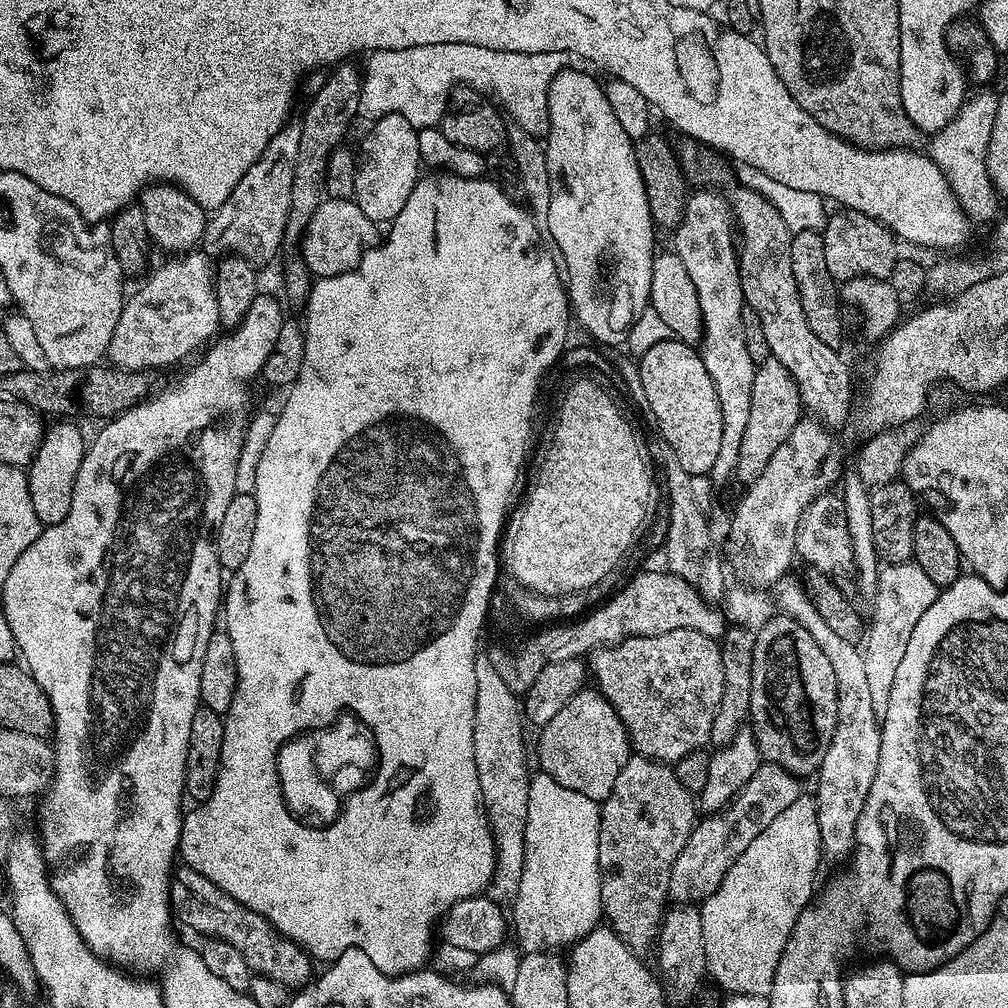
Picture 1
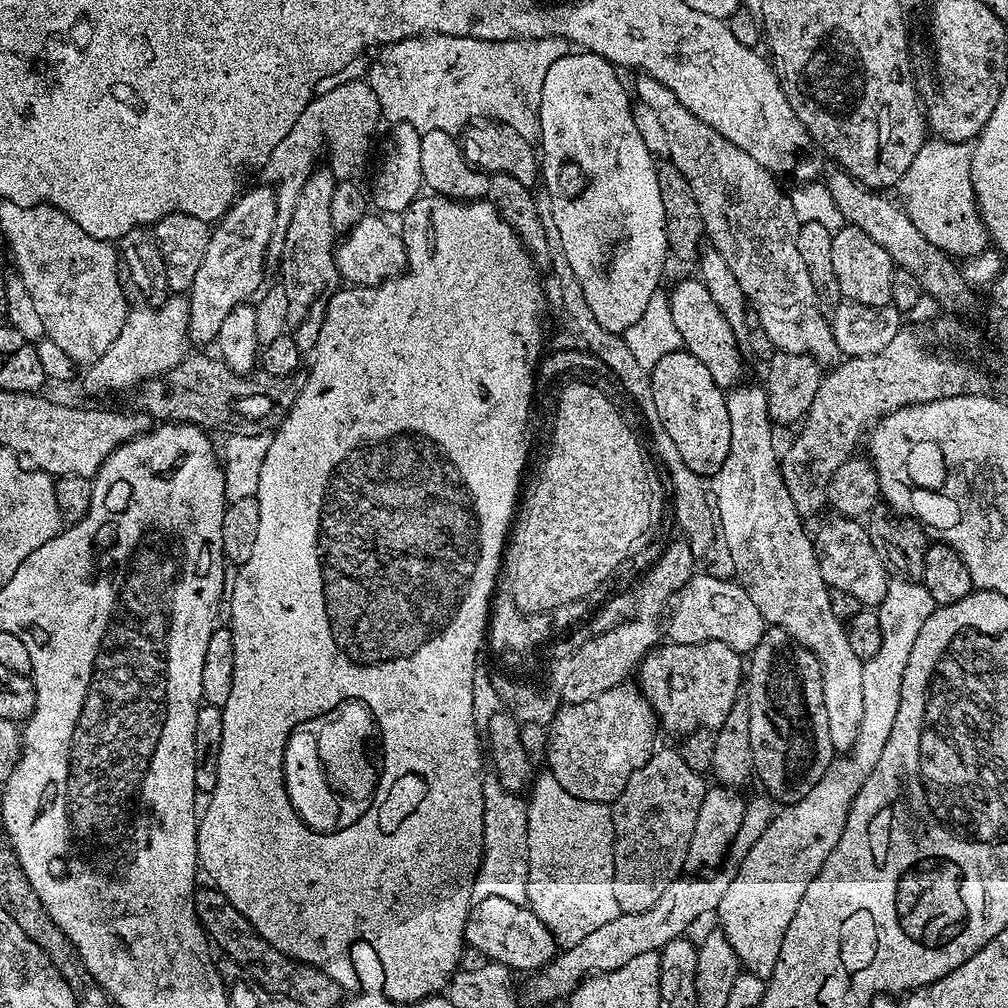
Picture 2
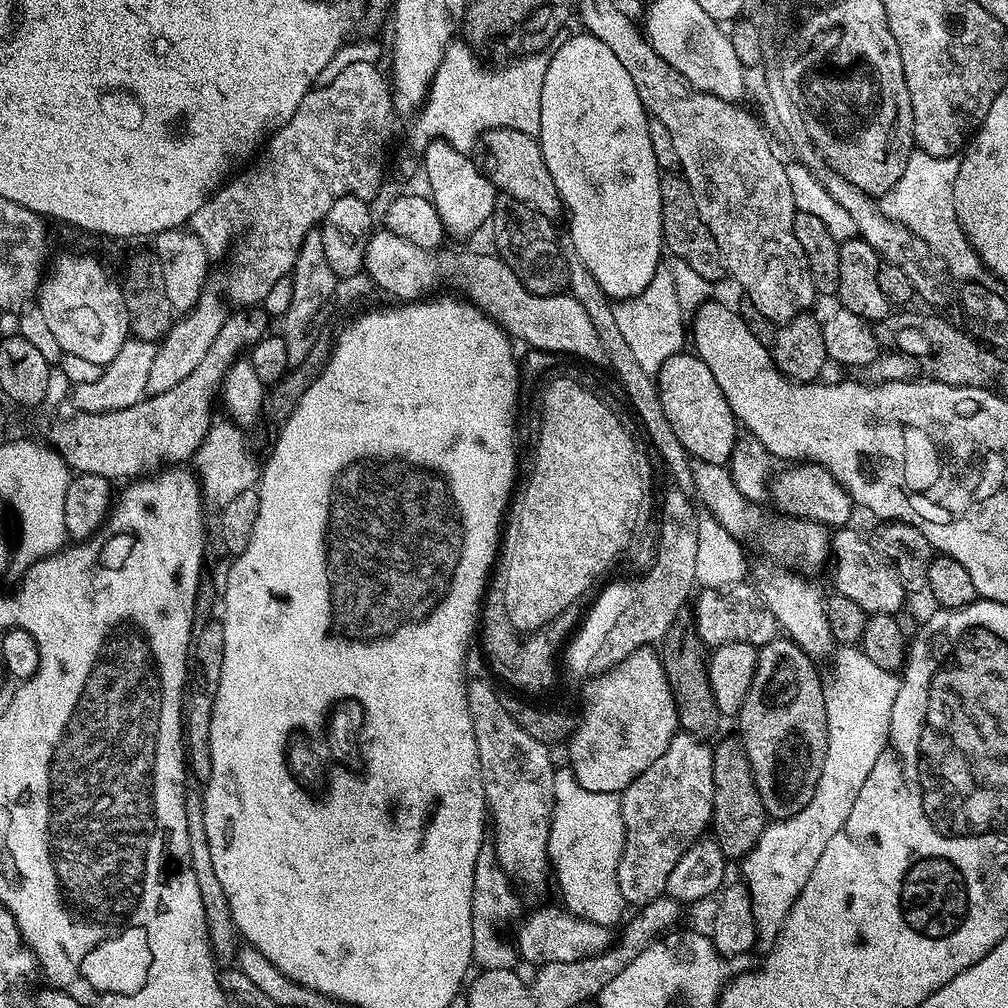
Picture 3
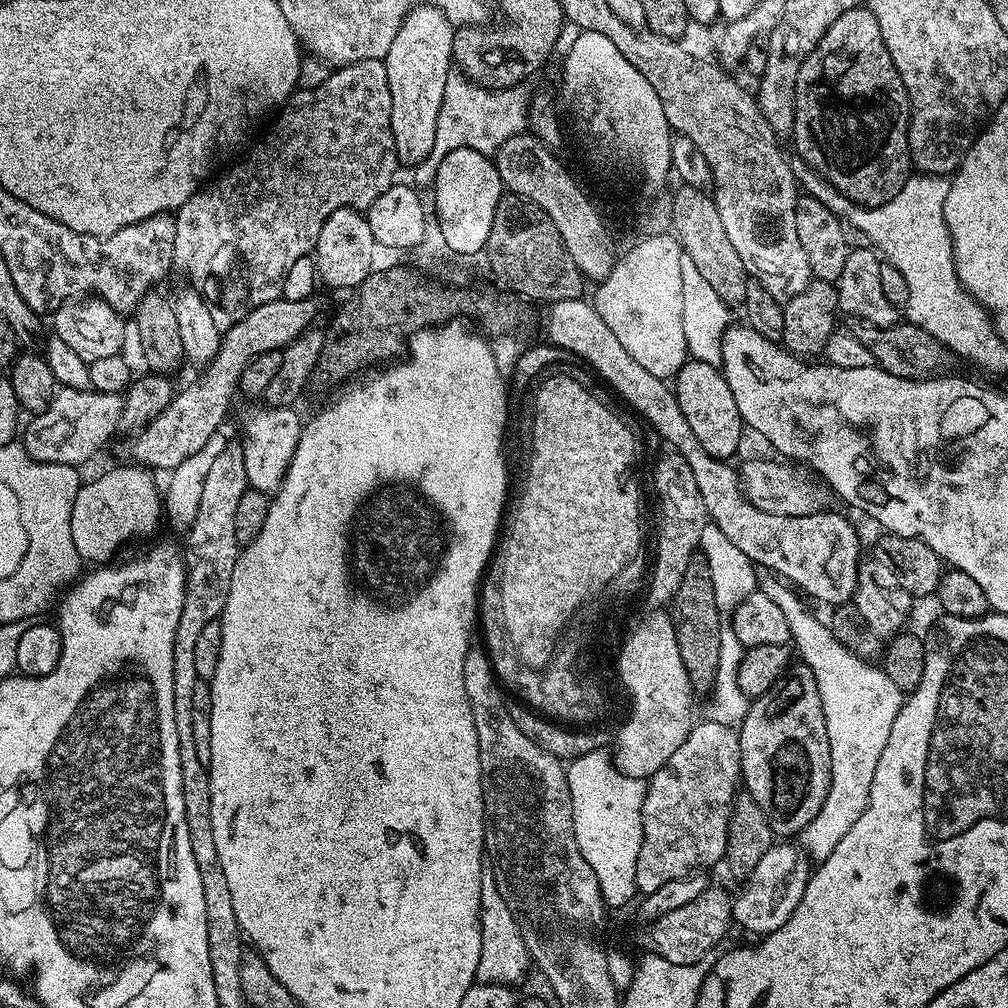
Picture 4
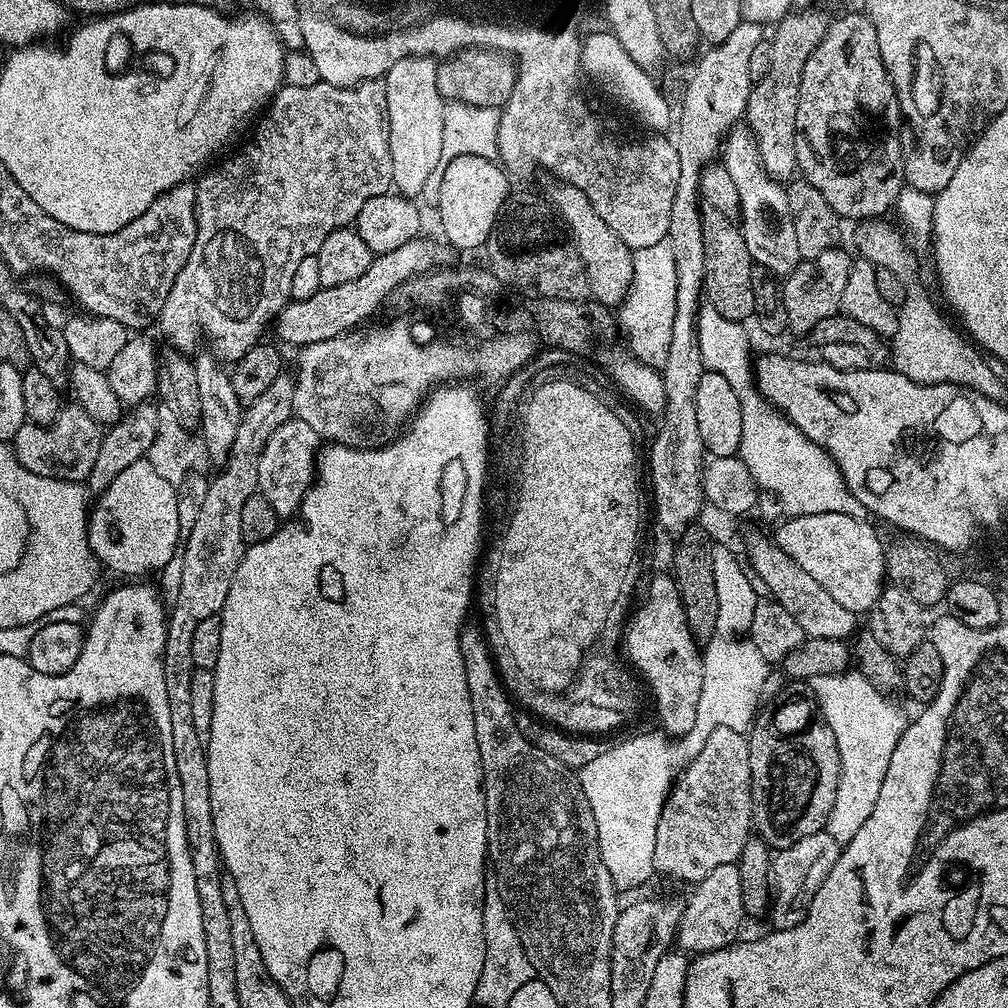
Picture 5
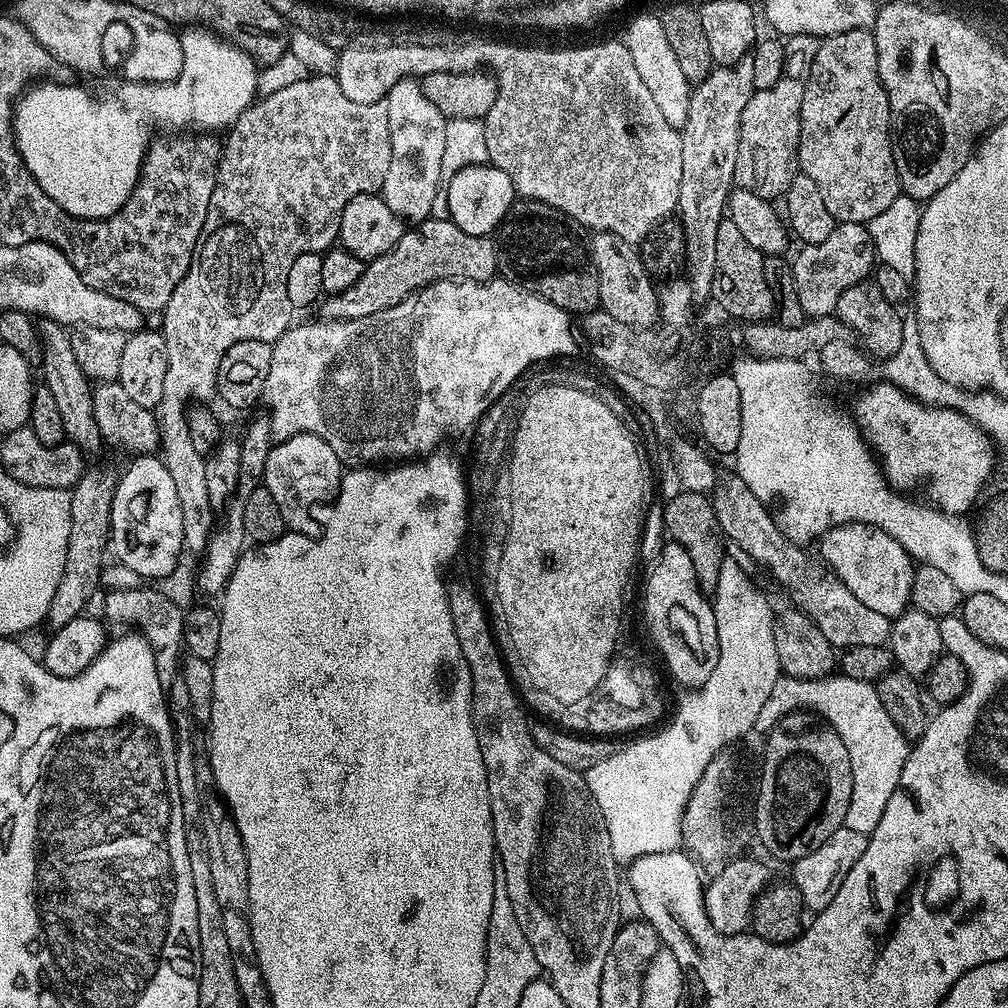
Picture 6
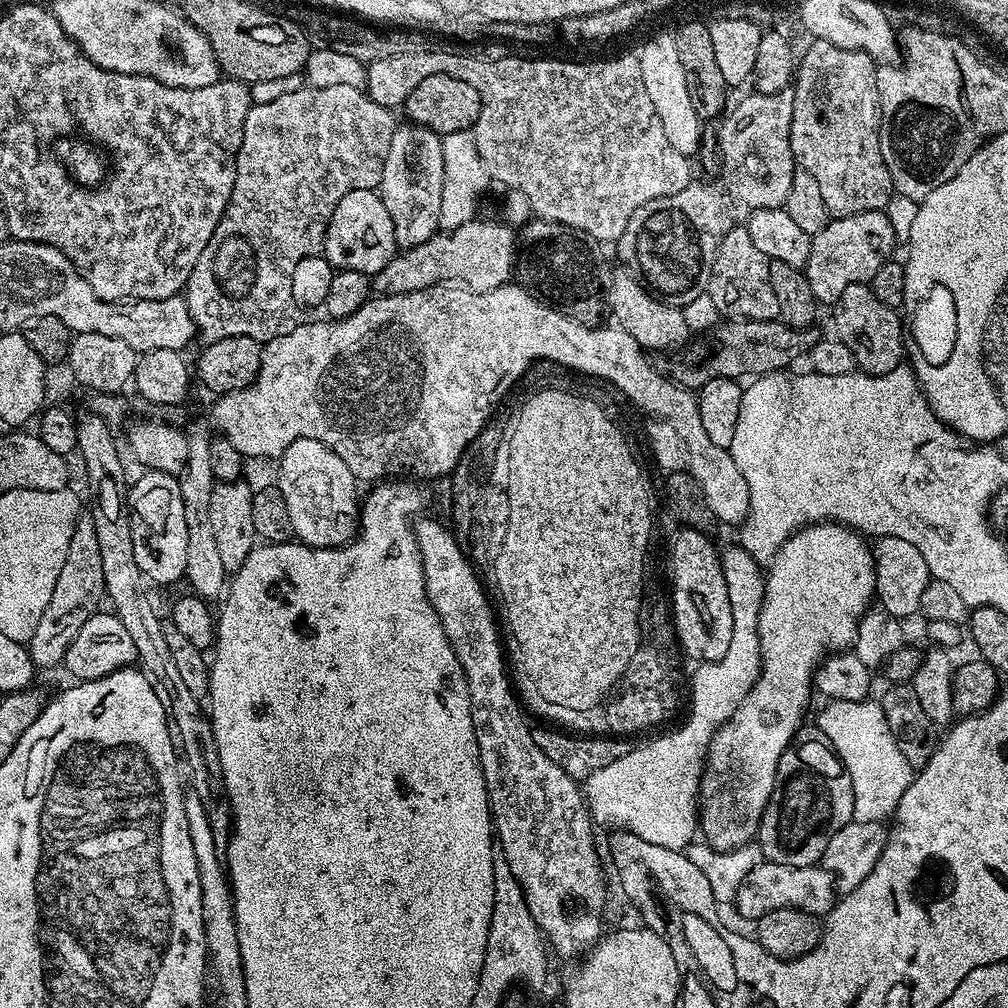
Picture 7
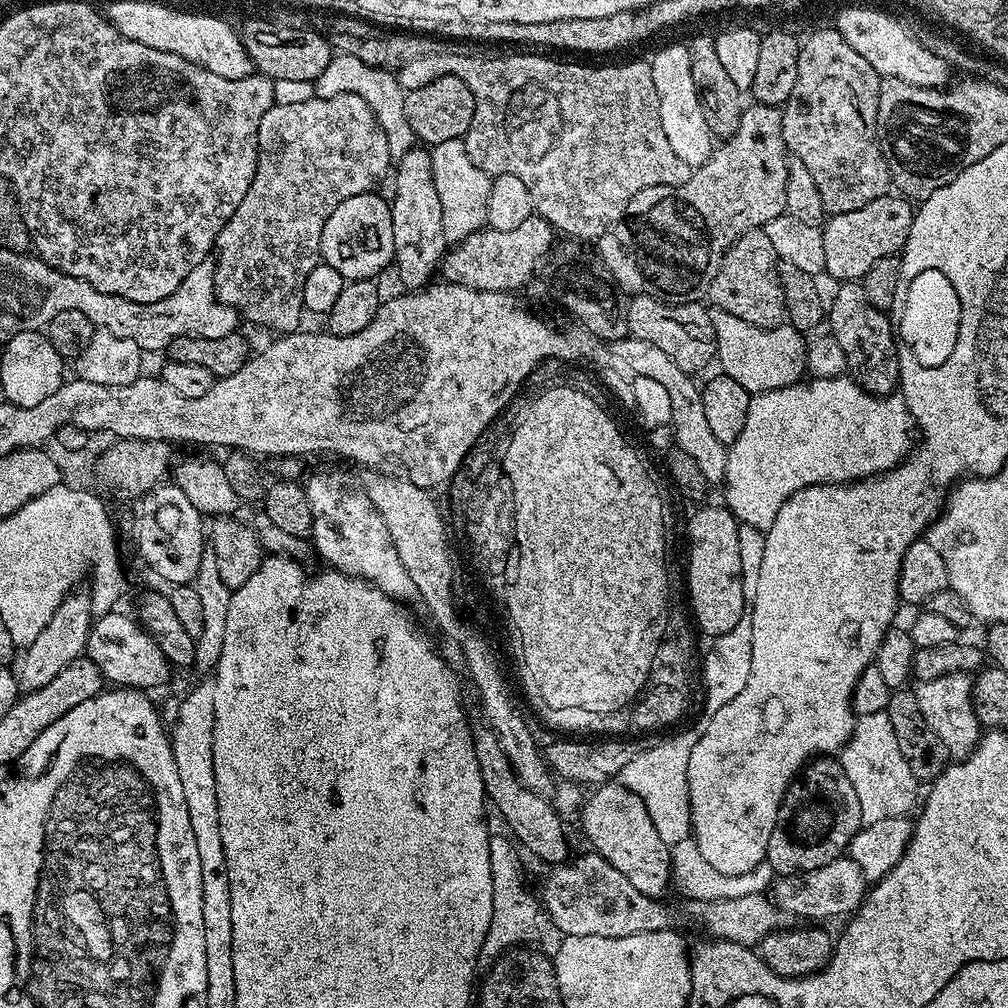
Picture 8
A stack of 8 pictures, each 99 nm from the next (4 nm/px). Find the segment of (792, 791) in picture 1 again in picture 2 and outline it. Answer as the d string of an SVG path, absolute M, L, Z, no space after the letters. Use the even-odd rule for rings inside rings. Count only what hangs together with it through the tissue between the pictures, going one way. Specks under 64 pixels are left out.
M759 794L753 800L749 799L744 805L742 826L732 844L728 847L728 855L724 857L723 865L707 874L681 874L662 890L658 902L641 912L620 912L608 919L604 926L592 934L587 934L572 948L564 948L542 971L535 977L536 981L528 988L528 996L534 1003L543 1000L560 1000L571 996L572 992L588 979L589 976L600 976L603 972L613 972L630 962L630 958L638 958L638 954L660 952L670 942L681 939L684 932L695 920L704 915L715 913L716 907L722 902L736 869L746 858L750 846L762 838L762 830L770 826L774 815L774 804L767 795Z

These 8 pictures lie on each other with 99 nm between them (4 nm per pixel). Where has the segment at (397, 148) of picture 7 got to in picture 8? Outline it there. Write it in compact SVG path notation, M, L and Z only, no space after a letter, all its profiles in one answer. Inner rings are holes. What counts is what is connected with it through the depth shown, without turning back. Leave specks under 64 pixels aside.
M413 146L398 161L396 189L390 195L392 221L394 222L394 269L400 275L403 287L419 290L433 283L441 267L450 241L444 237L442 226L442 202L438 202L438 190L432 177L432 153L427 147Z

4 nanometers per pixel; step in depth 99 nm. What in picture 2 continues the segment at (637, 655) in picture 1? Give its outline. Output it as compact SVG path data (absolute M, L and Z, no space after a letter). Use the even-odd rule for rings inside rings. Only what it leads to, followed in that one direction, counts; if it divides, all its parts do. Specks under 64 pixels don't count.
M707 640L701 644L674 644L665 643L647 652L638 666L636 674L638 686L651 705L652 711L656 713L659 725L678 734L687 735L700 726L719 726L726 722L726 714L730 706L741 695L742 681L746 676L746 664L741 653L736 652L726 642L714 642Z

